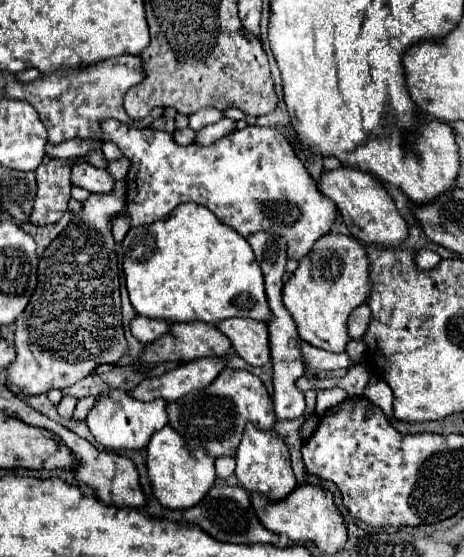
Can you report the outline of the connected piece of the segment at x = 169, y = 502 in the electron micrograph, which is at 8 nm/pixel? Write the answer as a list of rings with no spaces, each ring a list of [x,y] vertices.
[[[169,424],[151,436],[145,452],[147,452],[147,468],[153,492],[159,498],[159,502],[167,508],[185,510],[195,506],[217,480],[215,458],[199,446],[189,448],[189,444]]]

